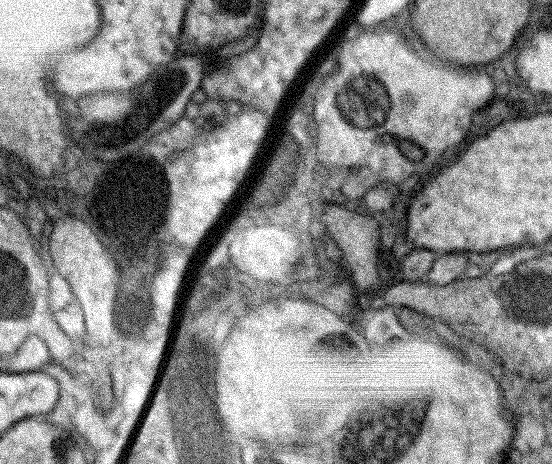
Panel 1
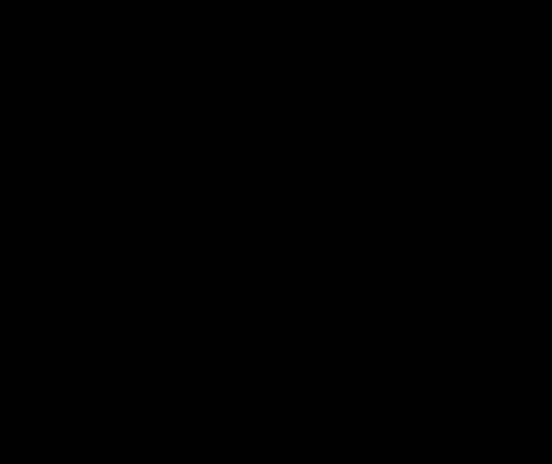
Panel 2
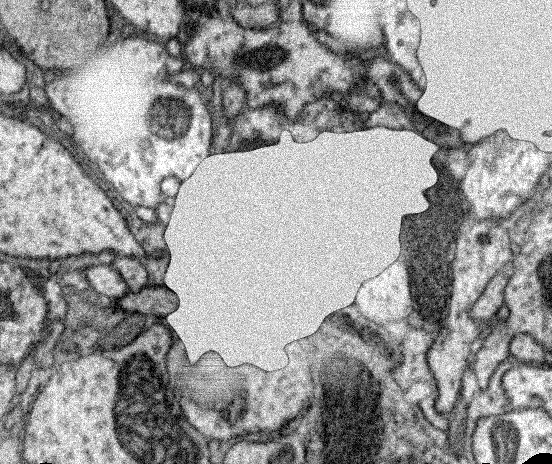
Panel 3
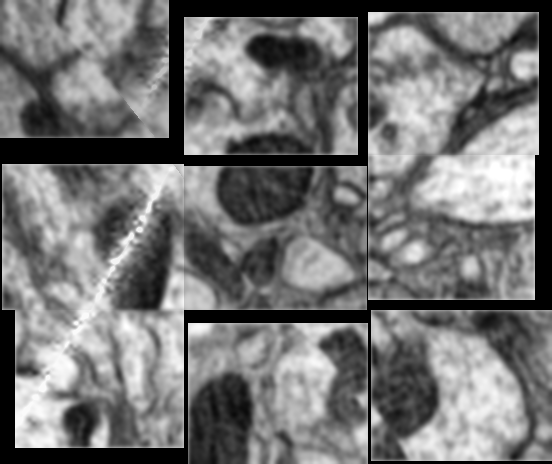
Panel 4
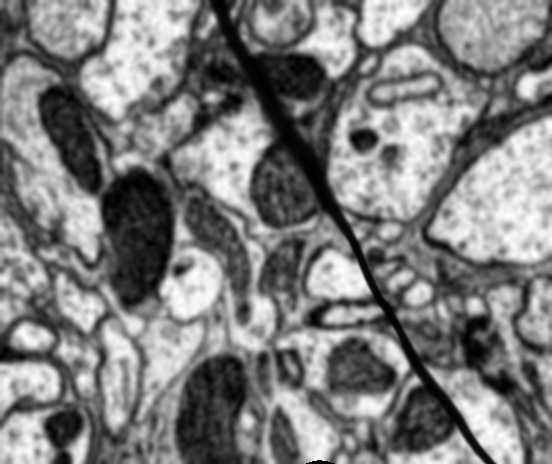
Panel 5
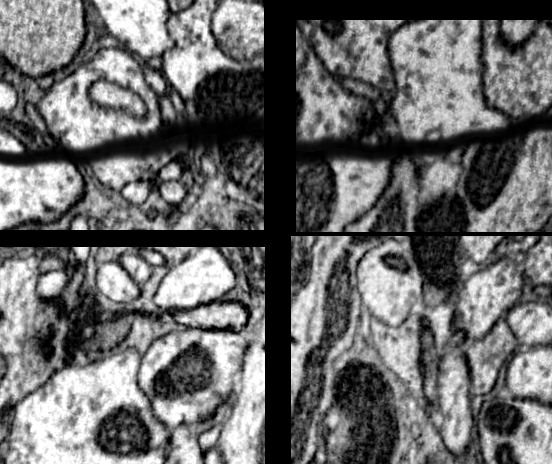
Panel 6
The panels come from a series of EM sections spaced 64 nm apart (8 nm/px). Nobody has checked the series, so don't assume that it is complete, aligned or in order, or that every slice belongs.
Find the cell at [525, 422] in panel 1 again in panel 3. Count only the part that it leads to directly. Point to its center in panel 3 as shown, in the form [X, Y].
[9, 452]

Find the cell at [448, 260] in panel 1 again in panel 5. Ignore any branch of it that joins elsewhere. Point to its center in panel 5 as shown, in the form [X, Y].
[422, 292]

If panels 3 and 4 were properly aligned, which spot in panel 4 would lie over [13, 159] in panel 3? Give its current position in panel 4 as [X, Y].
[520, 147]

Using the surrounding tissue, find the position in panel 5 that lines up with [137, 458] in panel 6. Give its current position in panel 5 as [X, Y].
[415, 447]

